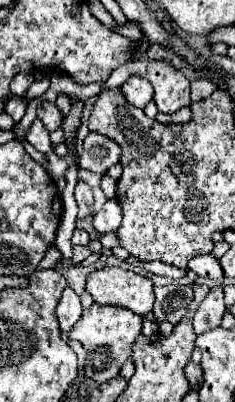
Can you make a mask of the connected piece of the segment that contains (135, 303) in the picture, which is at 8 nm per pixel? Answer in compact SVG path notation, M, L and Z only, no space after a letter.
M102 268L88 276L86 290L96 304L122 306L138 316L146 316L154 304L152 282L146 276L122 268Z

